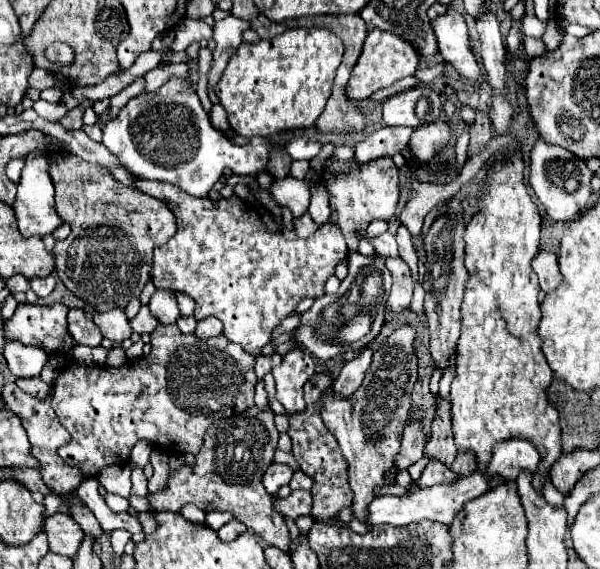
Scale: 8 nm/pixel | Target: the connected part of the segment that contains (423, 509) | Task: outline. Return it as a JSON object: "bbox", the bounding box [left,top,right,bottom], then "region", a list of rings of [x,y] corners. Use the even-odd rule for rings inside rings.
{"bbox":[368,471,488,525],"region":[[[474,471],[468,477],[456,479],[452,485],[434,485],[428,489],[414,489],[410,495],[406,497],[394,497],[394,495],[382,495],[376,497],[370,503],[370,515],[368,521],[370,525],[378,525],[378,523],[390,523],[390,525],[408,525],[414,521],[422,521],[422,519],[430,519],[430,521],[440,521],[446,525],[452,525],[454,517],[458,517],[458,511],[462,511],[462,505],[470,499],[476,499],[480,495],[484,495],[488,491],[488,483],[482,477],[480,471]]]}

